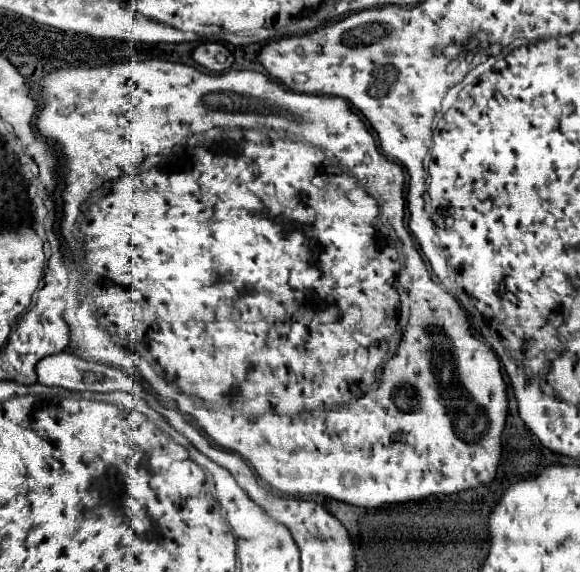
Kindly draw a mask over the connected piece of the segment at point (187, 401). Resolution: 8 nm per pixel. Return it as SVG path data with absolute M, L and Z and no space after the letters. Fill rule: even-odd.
M160 57L149 59L149 61L139 61L139 63L117 63L109 67L91 67L91 69L71 67L71 69L53 71L43 77L41 87L45 93L45 105L39 113L37 127L43 137L55 139L61 145L61 151L65 155L65 165L67 165L65 191L63 191L63 201L65 201L63 233L65 235L69 235L71 229L75 227L75 219L81 213L81 207L85 205L87 197L95 189L99 189L105 181L113 181L107 187L107 193L97 203L89 205L85 219L81 223L81 233L87 245L85 261L95 281L93 301L97 305L95 307L97 317L105 323L111 335L117 333L123 339L125 337L129 339L133 335L133 341L137 339L147 341L147 347L151 353L149 363L153 365L155 373L149 375L145 381L161 397L173 397L177 401L179 411L191 415L197 421L197 425L213 439L215 445L225 447L227 451L239 453L255 469L255 473L265 483L269 483L275 491L281 491L285 495L295 495L295 497L303 497L303 495L323 495L331 499L341 497L339 501L367 507L367 509L375 509L389 503L419 501L429 495L451 495L451 493L479 487L483 483L491 483L495 479L495 471L501 459L501 433L503 433L505 417L507 417L507 391L499 371L499 361L487 345L483 345L477 337L471 335L467 313L461 309L457 299L453 299L453 295L449 295L437 283L433 283L421 257L413 257L413 261L403 261L403 269L405 265L407 269L411 269L407 271L405 285L415 283L415 305L413 305L415 309L411 307L411 317L407 325L403 327L403 337L401 337L403 347L399 343L399 363L403 363L401 377L397 379L397 385L391 385L391 387L381 385L379 389L369 389L369 385L377 381L383 361L391 355L389 343L395 337L393 277L395 277L395 271L399 271L399 257L385 237L387 229L381 223L383 215L379 219L379 207L383 207L383 203L385 203L383 211L389 211L391 205L395 207L395 199L399 199L399 205L401 205L399 207L401 211L399 241L403 243L403 247L407 243L415 247L415 241L411 233L405 229L405 221L403 221L405 219L403 169L395 165L395 161L389 161L385 155L377 151L373 135L367 131L365 123L353 111L347 99L293 93L283 89L277 81L257 71L230 69L213 75L213 73L201 73L187 65L163 61ZM145 159L155 161L153 163L155 167L143 169L141 175L137 173L125 175L125 173L137 171L137 167L141 167ZM239 349L251 349L251 353L249 355L243 353L243 361L241 361ZM399 429L407 433L407 443L395 443L391 439L393 431L399 431Z

